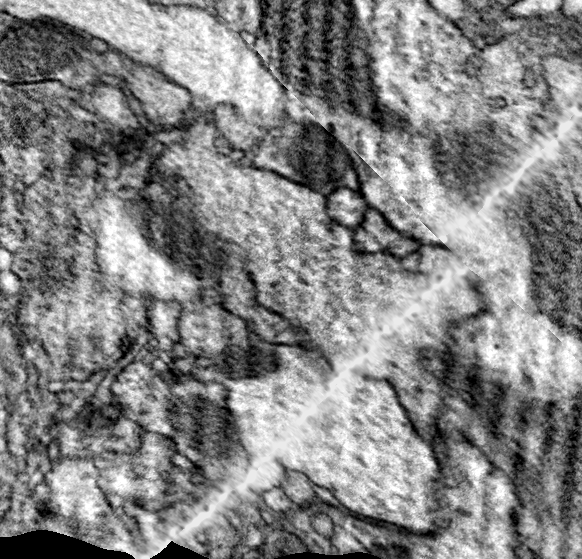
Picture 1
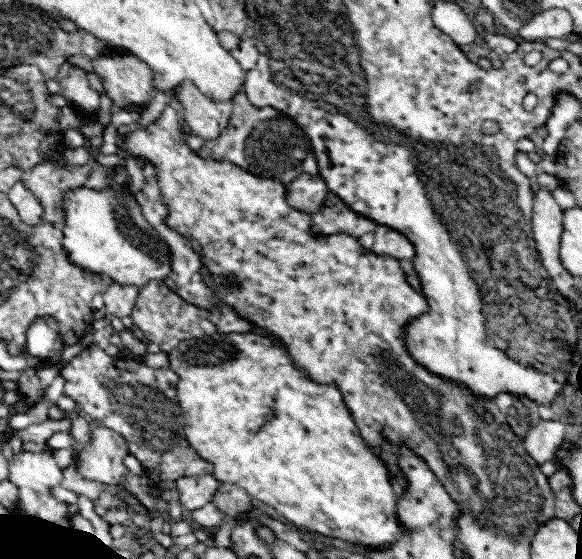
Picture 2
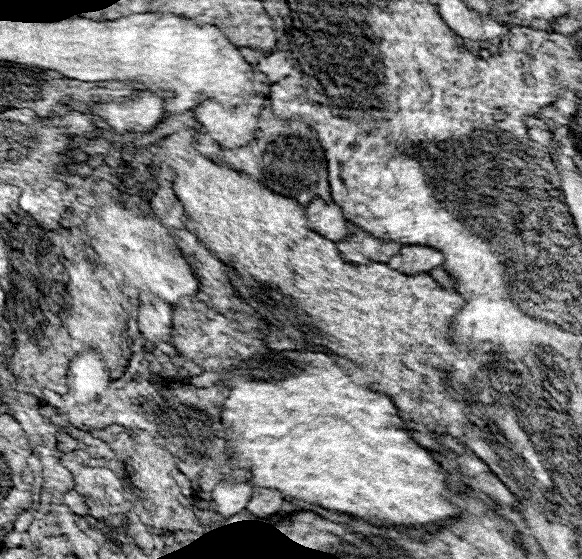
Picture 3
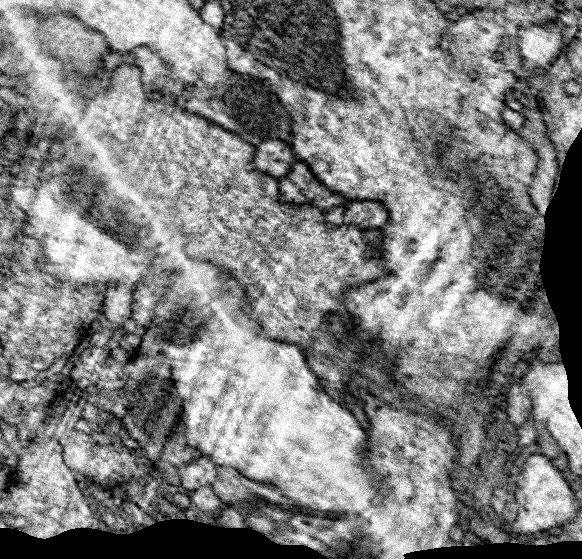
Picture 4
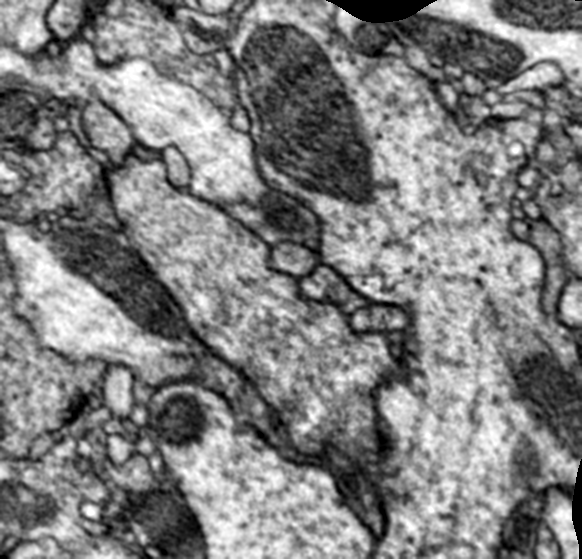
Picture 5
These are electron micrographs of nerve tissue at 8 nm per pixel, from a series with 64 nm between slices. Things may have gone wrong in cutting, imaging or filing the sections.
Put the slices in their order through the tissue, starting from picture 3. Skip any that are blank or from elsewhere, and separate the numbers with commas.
3, 2, 1, 4, 5

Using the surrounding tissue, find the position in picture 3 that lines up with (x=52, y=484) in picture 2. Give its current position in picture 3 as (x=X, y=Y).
(x=111, y=492)

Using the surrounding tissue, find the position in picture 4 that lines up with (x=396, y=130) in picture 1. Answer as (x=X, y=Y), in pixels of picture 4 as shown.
(x=361, y=107)

